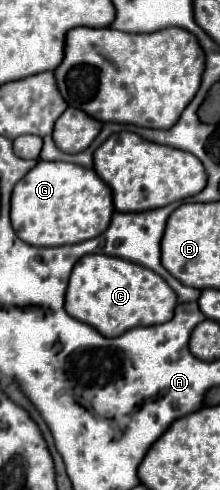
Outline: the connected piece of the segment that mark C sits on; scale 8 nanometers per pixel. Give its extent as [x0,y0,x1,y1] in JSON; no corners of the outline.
[65,254,175,338]

